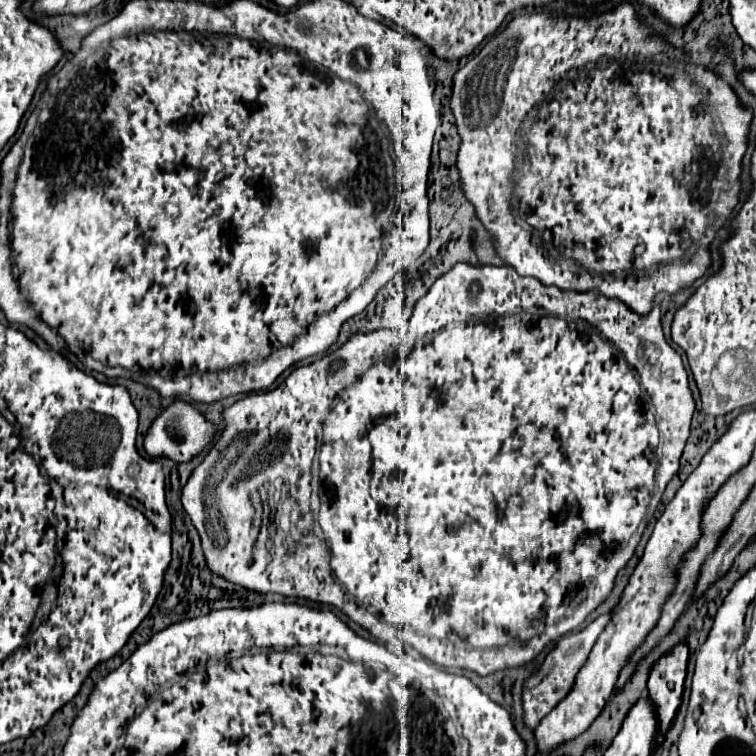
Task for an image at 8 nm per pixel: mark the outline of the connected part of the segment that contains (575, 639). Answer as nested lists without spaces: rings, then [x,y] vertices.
[[[611,612],[601,614],[583,630],[559,638],[555,648],[543,660],[537,674],[527,680],[523,688],[523,708],[525,708],[525,724],[529,728],[535,728],[567,696],[567,690],[571,690],[571,682],[575,682],[575,674],[583,668],[583,662],[587,662],[587,654],[591,652],[591,646],[595,646],[599,634],[603,634],[603,626],[607,626],[607,622],[611,622]]]

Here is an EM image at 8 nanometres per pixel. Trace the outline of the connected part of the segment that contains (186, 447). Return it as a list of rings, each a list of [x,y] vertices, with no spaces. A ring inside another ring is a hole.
[[[177,400],[175,404],[165,408],[161,412],[161,416],[149,428],[149,432],[145,436],[145,450],[151,458],[167,456],[175,462],[187,462],[193,456],[197,456],[213,440],[213,436],[215,436],[215,426],[205,422],[203,414],[199,414],[193,406]]]

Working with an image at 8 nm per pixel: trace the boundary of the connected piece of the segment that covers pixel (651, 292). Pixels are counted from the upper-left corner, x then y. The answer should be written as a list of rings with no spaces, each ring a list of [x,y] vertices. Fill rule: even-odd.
[[[623,4],[623,6],[615,8],[613,12],[605,12],[601,16],[593,16],[591,20],[589,18],[557,18],[553,14],[517,16],[499,36],[487,40],[481,46],[481,50],[477,54],[473,54],[467,60],[467,64],[455,74],[453,98],[451,98],[451,108],[453,108],[453,114],[457,118],[457,128],[459,128],[459,134],[461,134],[461,140],[463,140],[461,148],[459,148],[459,156],[457,156],[457,168],[459,168],[459,176],[461,176],[461,182],[463,182],[463,190],[465,190],[465,196],[475,206],[479,220],[495,236],[495,250],[499,252],[501,258],[505,258],[505,264],[513,266],[521,276],[533,276],[533,278],[541,280],[543,284],[557,286],[561,290],[579,290],[581,292],[581,290],[593,290],[593,286],[595,286],[597,290],[601,290],[601,294],[605,294],[609,298],[619,298],[621,302],[631,306],[631,310],[635,310],[639,314],[649,312],[649,306],[651,306],[655,294],[659,294],[661,290],[663,292],[677,292],[677,288],[689,286],[691,282],[695,282],[705,272],[707,266],[711,265],[710,244],[715,237],[715,233],[724,226],[739,201],[741,162],[748,145],[749,128],[753,118],[749,108],[739,106],[737,96],[729,88],[729,84],[721,82],[719,78],[715,78],[713,74],[709,74],[705,70],[693,68],[691,64],[687,64],[689,56],[685,56],[681,50],[661,42],[659,38],[649,38],[649,32],[651,30],[635,18],[635,10],[633,10],[631,4]],[[537,48],[543,50],[541,58],[537,58]],[[520,134],[521,142],[525,146],[525,152],[521,152],[521,154],[519,154],[519,148],[517,148]],[[721,165],[729,172],[725,173],[723,181],[730,186],[730,189],[727,192],[721,191],[721,197],[718,199],[715,212],[709,214],[709,210],[715,208],[715,200],[717,200],[719,190],[727,188],[719,178],[719,170],[721,170],[719,166]],[[511,170],[515,170],[515,190],[513,190],[513,202],[515,202],[513,206],[517,208],[515,212],[521,214],[521,218],[525,220],[525,226],[551,232],[553,240],[545,240],[545,244],[543,244],[547,250],[551,250],[551,254],[547,254],[547,250],[543,250],[543,246],[535,246],[531,242],[531,230],[519,226],[513,220],[515,216],[511,214]],[[707,214],[709,214],[710,226],[707,229],[706,237],[699,240],[705,234]],[[697,240],[699,240],[699,243],[687,250],[686,258],[683,258],[683,261],[673,261],[666,266],[660,265],[659,270],[655,270],[657,264],[669,262],[675,256],[683,256],[683,250]],[[555,250],[567,250],[567,258],[571,258],[577,266],[583,266],[587,270],[595,270],[597,274],[607,274],[607,272],[615,274],[615,270],[627,270],[627,277],[595,276],[593,278],[590,273],[582,268],[577,273],[576,265],[566,259],[563,252],[555,252]],[[631,270],[635,270],[635,276],[647,274],[647,278],[635,278],[635,276],[631,276]]]

